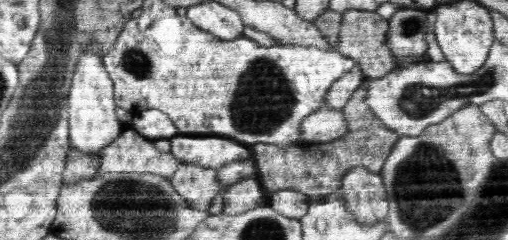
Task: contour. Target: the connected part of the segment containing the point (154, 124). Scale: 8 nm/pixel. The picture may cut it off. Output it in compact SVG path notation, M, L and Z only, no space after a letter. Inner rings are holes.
M146 109L140 115L133 116L129 127L147 140L171 138L179 135L174 122L159 109Z

